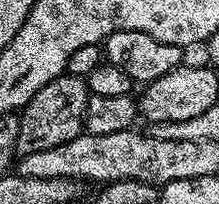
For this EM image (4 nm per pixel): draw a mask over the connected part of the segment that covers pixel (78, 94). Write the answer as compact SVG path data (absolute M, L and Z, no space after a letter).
M68 73L55 77L55 81L47 81L31 101L21 108L19 118L19 141L17 155L40 153L42 149L55 149L67 141L83 134L85 126L85 110L89 104L89 84L82 76Z

